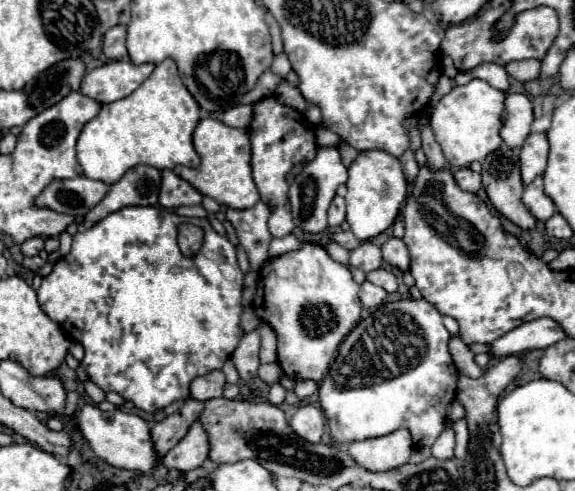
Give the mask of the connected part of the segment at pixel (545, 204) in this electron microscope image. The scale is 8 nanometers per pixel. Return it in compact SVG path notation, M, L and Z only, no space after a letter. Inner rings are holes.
M536 177L532 181L532 185L528 185L524 189L524 195L522 195L522 201L524 205L528 207L528 211L540 219L540 221L546 221L548 217L552 217L552 213L556 213L556 205L554 201L544 193L544 181L542 177Z

